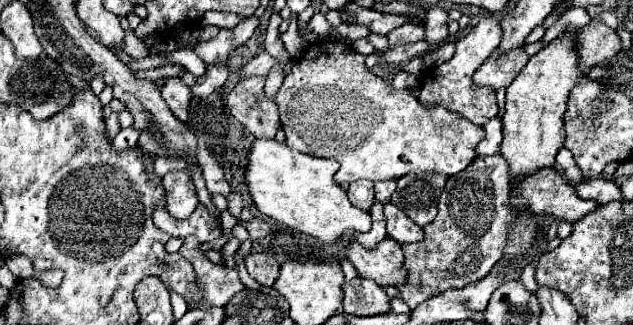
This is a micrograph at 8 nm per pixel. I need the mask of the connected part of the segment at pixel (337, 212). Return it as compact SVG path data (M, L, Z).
M256 139L248 161L246 185L260 213L322 243L336 243L348 231L370 231L370 213L354 207L346 191L334 181L338 161L298 153L274 139Z

